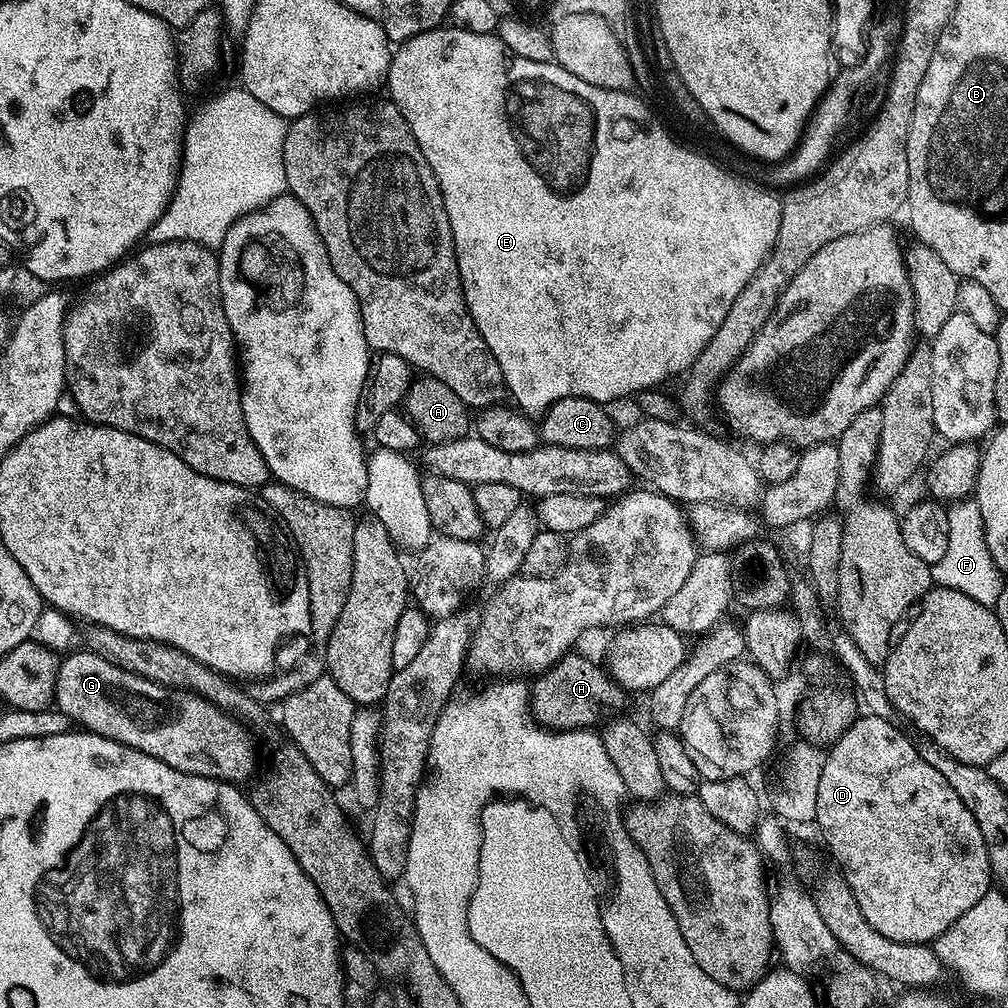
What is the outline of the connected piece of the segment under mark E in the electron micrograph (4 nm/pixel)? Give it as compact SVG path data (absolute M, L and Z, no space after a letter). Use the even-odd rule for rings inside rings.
M459 26L448 27L431 28L429 32L423 32L414 38L403 41L397 47L400 49L392 52L392 63L388 65L386 77L386 89L388 88L389 92L387 95L392 103L398 106L402 118L406 118L422 154L426 154L426 162L430 162L430 170L434 170L434 174L438 178L444 195L446 218L450 218L450 230L456 247L456 261L466 306L470 310L470 318L474 318L474 326L478 326L478 334L482 334L486 346L490 346L490 354L494 354L494 358L498 358L498 366L502 366L502 378L508 387L508 396L516 399L513 400L515 407L528 414L543 414L556 400L575 396L596 400L597 403L604 406L608 404L607 400L620 400L623 396L632 395L635 397L639 393L663 385L660 384L663 380L668 380L671 376L678 375L679 372L687 373L695 359L698 358L698 354L702 354L702 350L706 350L706 342L710 342L710 338L714 338L718 326L722 326L722 318L726 318L730 306L734 306L734 298L738 298L738 294L742 294L742 286L746 286L746 282L750 282L750 278L754 278L756 271L763 266L764 260L772 253L774 242L780 237L778 226L780 225L781 197L779 195L776 197L775 191L764 186L757 186L732 172L731 176L726 169L719 168L712 161L715 159L709 158L707 155L695 152L694 155L688 156L688 152L680 152L680 148L676 148L676 144L672 144L672 140L668 140L668 136L664 136L667 130L651 109L640 108L641 97L635 91L619 92L590 86L590 82L582 82L582 78L574 78L574 74L570 74L570 70L566 70L558 63L530 62L530 58L518 58L500 41L499 35L474 34Z

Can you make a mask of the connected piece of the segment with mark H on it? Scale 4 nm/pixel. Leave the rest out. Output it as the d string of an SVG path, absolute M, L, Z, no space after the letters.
M569 652L543 674L537 675L535 683L531 683L531 707L537 717L544 716L543 723L549 728L591 729L595 720L602 719L611 708L620 708L624 704L626 692L609 675L608 668L603 663L595 664L588 656L579 656L578 652Z

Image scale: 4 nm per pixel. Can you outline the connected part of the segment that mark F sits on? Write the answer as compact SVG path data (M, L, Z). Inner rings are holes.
M974 500L953 505L948 510L950 539L946 552L938 563L931 565L932 580L939 587L956 589L988 607L995 607L1004 581L1002 570L990 558L985 540L985 523L982 522L981 508Z

